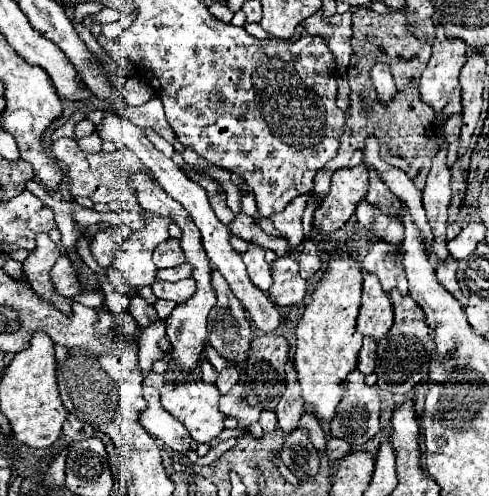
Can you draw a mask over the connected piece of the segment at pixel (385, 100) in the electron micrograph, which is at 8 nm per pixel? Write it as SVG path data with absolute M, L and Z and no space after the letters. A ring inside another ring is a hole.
M375 64L371 70L371 82L377 90L377 98L381 104L389 104L389 100L393 98L393 92L397 92L395 84L393 84L393 76L389 72L387 64Z

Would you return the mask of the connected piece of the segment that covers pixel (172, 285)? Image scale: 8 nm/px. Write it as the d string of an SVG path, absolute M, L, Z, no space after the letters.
M185 278L185 280L179 280L179 282L155 280L151 288L153 288L153 294L157 298L165 298L165 300L173 300L173 302L181 304L195 294L195 280L193 278Z

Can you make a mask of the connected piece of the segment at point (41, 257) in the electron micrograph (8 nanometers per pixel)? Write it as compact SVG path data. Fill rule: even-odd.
M41 234L35 240L37 240L37 248L31 250L27 260L23 262L27 280L33 288L33 292L37 292L37 296L41 296L41 300L53 304L59 312L71 316L73 300L57 294L57 290L53 288L53 282L51 282L51 268L57 262L57 258L63 256L63 252L47 234Z

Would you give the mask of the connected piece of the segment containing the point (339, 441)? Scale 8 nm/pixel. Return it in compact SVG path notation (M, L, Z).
M329 438L327 442L327 456L331 460L339 460L351 452L351 444L345 442L345 438Z

